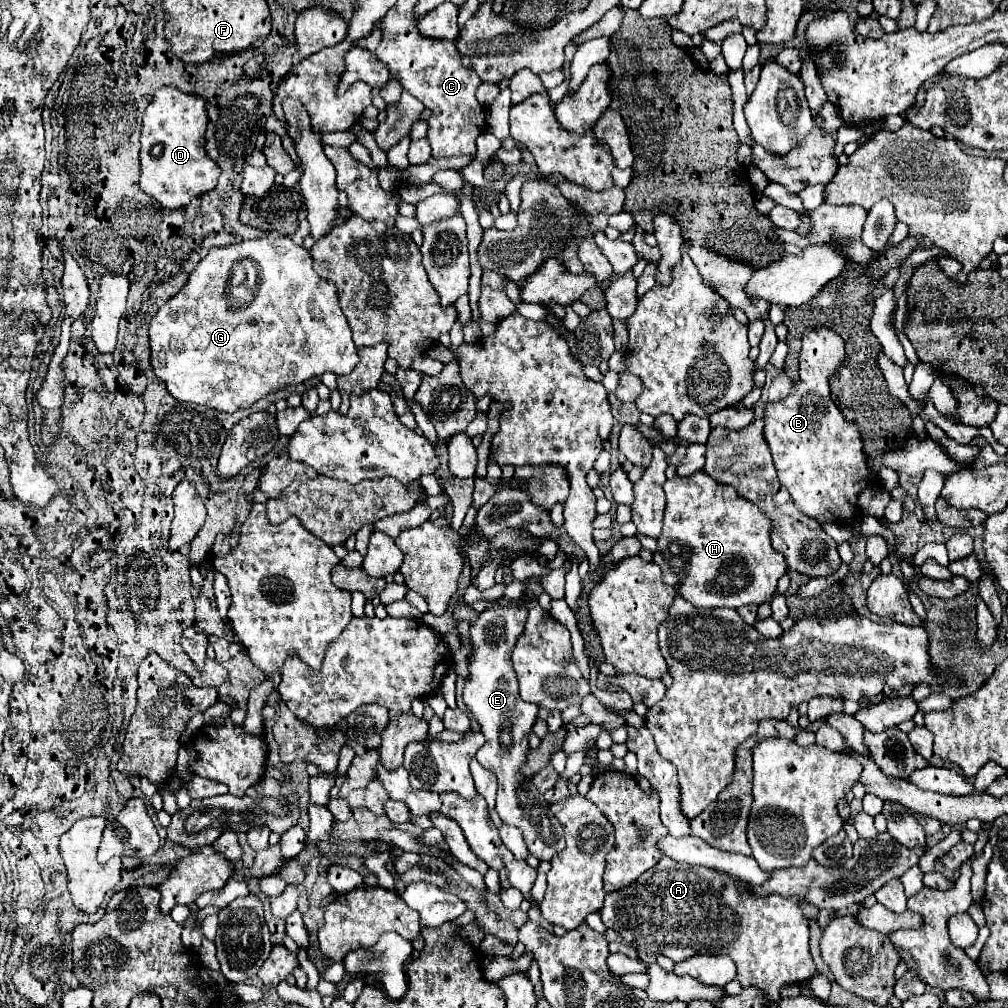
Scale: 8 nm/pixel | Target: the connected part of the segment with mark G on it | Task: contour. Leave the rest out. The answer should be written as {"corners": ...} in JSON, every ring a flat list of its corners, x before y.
{"corners":[[265,235,261,238,236,243,236,245,210,249,208,255,190,273,190,279,184,285,184,289,176,297,172,297,164,307,160,307,160,311,150,321,148,333,150,333,150,349,152,349,152,367,154,367,156,377,166,383,166,387,174,395,174,399,184,401,184,403,190,401,190,403,214,407,214,409,226,411,226,413,234,413,242,407,250,407,254,401,262,399,270,391,278,391,288,385,298,385,310,377,320,377,326,371,332,371,336,375,348,375,358,365,360,355,352,341,352,331,350,331,348,321,338,305,338,295,336,295,334,283,316,275,312,263,314,261,310,257,310,251,304,247,296,247,287,236,273,238]]}

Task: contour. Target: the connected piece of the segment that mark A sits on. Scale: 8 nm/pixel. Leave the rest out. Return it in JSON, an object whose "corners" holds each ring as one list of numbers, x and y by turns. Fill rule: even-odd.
{"corners":[[662,857,658,865,640,875,638,881,622,887,622,891,618,889,606,893,600,917,608,931,618,933,646,955,664,955,674,963,694,955,728,955,738,967,736,979,742,983,742,987,762,987,774,1001,778,1001,778,991,782,985,800,983,818,973,808,951,810,921,800,909,800,899,796,895,784,897,778,893,754,895,744,883,718,869,678,863]]}

